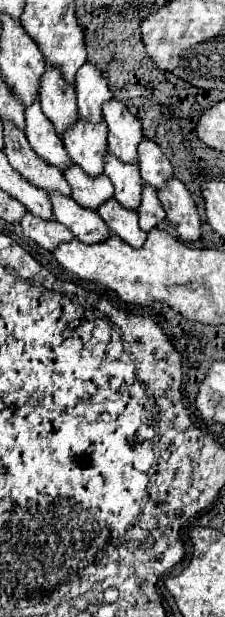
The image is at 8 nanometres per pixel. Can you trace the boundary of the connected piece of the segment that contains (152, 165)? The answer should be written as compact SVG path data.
M142 138L142 142L138 144L138 168L142 180L154 188L160 188L160 184L164 184L168 176L172 176L172 166L168 158L148 138Z

